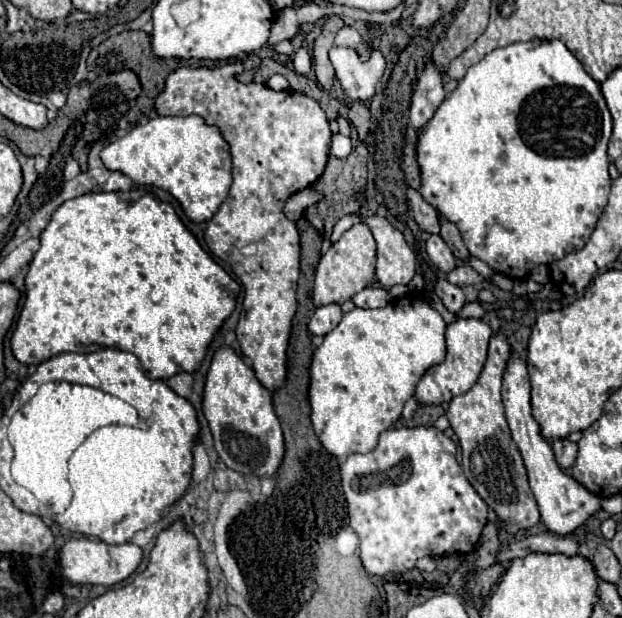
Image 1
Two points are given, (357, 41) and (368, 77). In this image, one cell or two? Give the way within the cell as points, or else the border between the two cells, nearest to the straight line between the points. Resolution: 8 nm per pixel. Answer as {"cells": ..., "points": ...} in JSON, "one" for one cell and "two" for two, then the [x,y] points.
{"cells":"two","points":[[335,46],[344,46],[356,49],[356,51],[360,54],[362,61],[368,60],[370,51],[374,47]]}

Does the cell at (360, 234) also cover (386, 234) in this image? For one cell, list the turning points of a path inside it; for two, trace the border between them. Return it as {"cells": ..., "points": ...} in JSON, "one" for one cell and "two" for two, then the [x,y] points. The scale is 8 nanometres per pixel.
{"cells":"two","points":[[334,243],[340,239],[345,230],[352,228],[354,225],[367,225],[377,245],[376,283]]}

